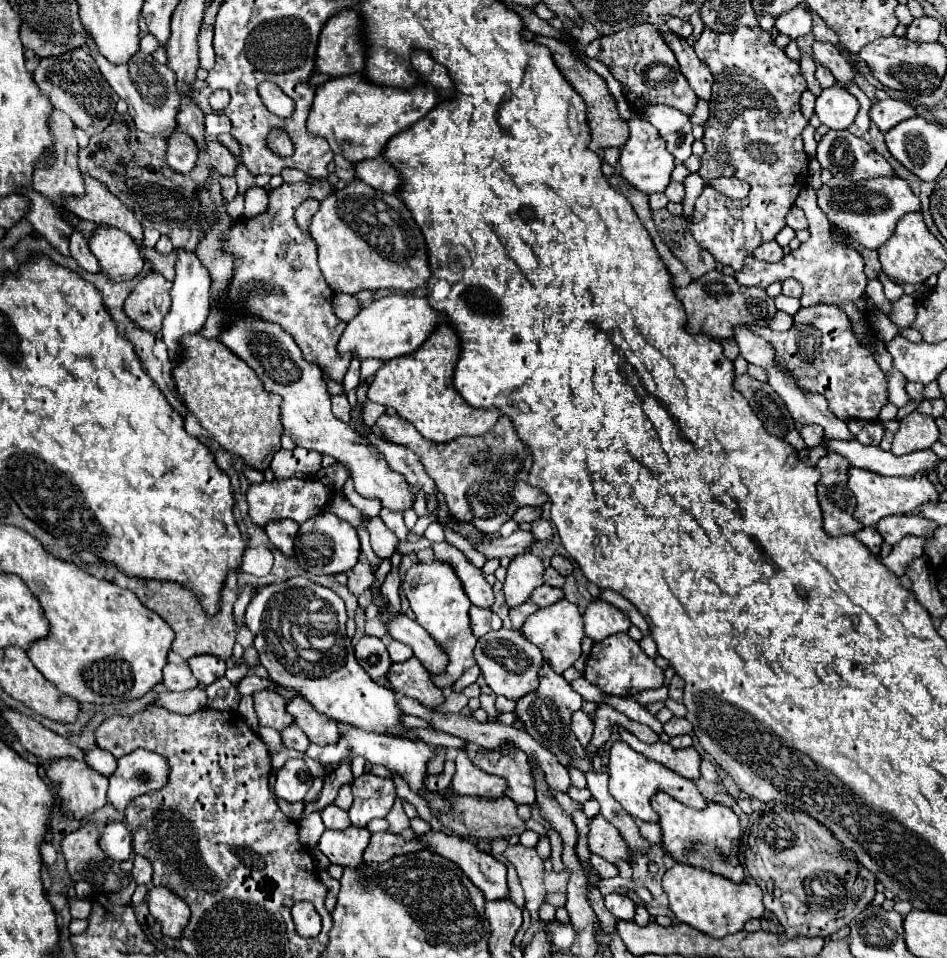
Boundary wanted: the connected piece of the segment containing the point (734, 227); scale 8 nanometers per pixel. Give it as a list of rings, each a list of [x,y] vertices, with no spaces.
[[[737,27],[733,33],[715,33],[705,29],[693,47],[697,57],[709,65],[715,77],[713,95],[709,101],[711,117],[703,125],[703,143],[707,153],[701,157],[699,175],[705,179],[705,183],[717,177],[737,177],[749,183],[751,191],[745,199],[733,201],[715,191],[711,185],[705,185],[703,193],[695,201],[695,213],[689,221],[689,229],[699,245],[705,245],[705,249],[717,261],[737,271],[743,267],[743,257],[747,257],[747,253],[753,253],[763,241],[773,241],[775,235],[785,227],[785,217],[793,207],[795,197],[807,185],[809,159],[801,139],[801,131],[807,127],[807,119],[799,107],[799,97],[807,89],[807,81],[799,73],[799,61],[789,59],[785,49],[781,49],[771,39],[771,33],[761,27]]]

